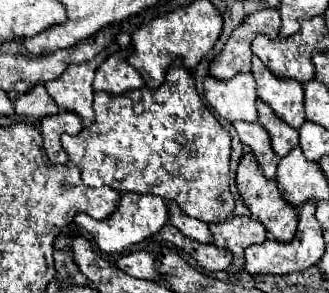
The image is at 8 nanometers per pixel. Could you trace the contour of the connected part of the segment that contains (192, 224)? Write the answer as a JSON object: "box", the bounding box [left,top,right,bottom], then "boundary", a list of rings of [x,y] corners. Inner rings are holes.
{"box":[168,202,212,244],"boundary":[[[168,202],[168,208],[170,208],[170,222],[188,238],[200,242],[200,244],[210,244],[212,242],[212,234],[210,234],[210,228],[206,222],[200,222],[196,218],[190,218],[190,216],[184,216],[184,212],[180,212],[180,208],[172,202]]]}

